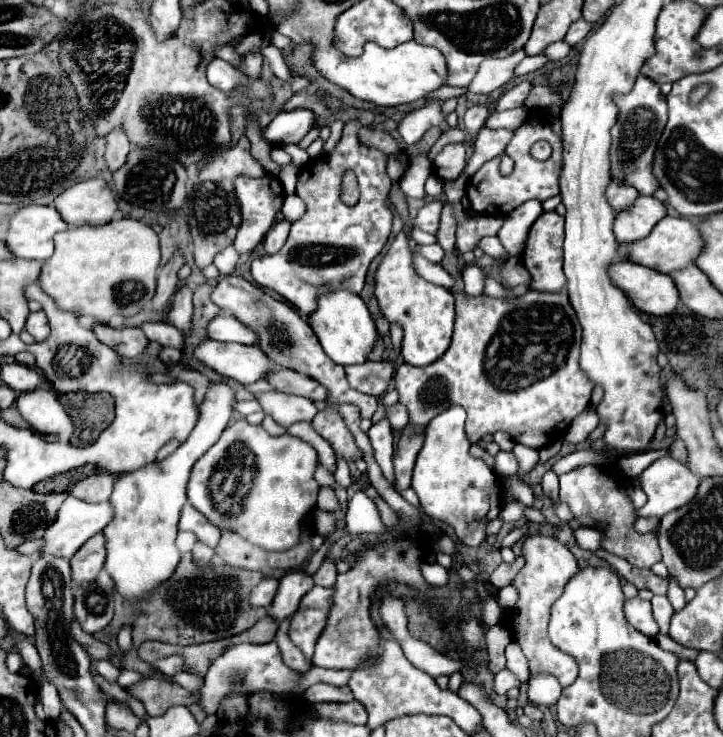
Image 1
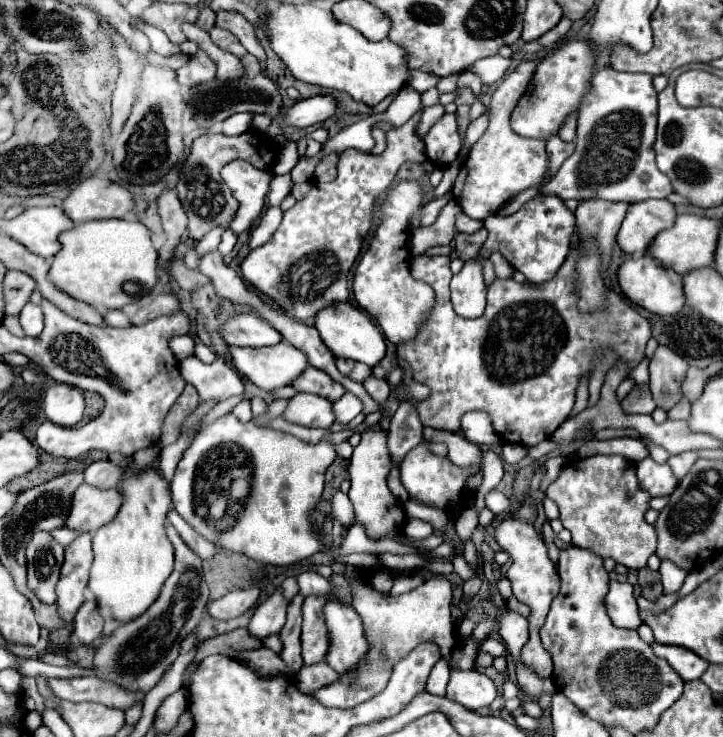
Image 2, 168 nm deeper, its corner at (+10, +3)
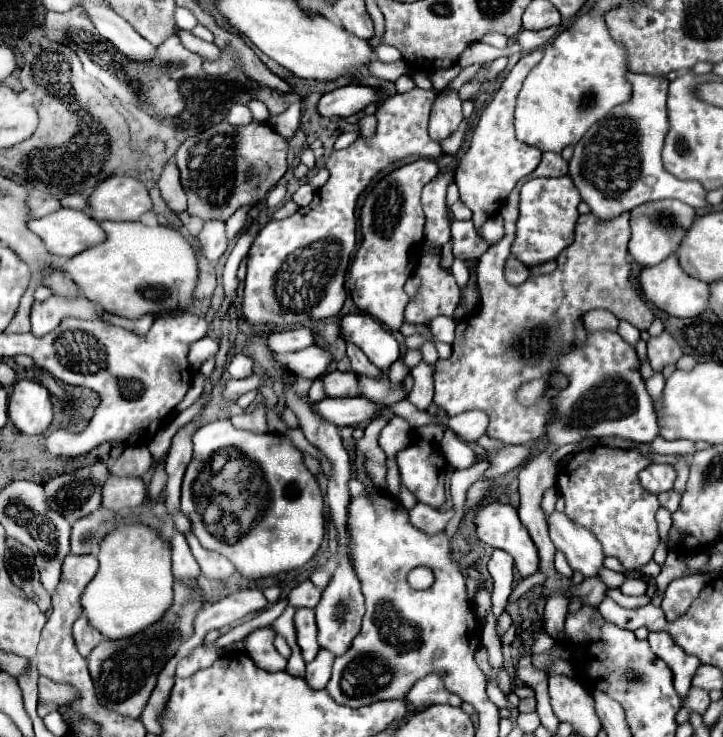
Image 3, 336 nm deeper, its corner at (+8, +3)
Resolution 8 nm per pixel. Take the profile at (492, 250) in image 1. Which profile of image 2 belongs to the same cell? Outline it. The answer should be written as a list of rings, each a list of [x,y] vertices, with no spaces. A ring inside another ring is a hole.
[[[460,213],[460,215],[456,217],[456,229],[458,229],[460,233],[476,233],[480,227],[482,227],[482,221],[474,221],[474,219],[470,219],[470,217],[464,215],[464,213]]]

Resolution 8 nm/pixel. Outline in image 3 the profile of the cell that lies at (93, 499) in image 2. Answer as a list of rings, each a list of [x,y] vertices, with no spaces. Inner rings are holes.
[[[110,477],[102,489],[102,507],[120,511],[126,507],[144,505],[148,493],[142,479],[136,477]]]

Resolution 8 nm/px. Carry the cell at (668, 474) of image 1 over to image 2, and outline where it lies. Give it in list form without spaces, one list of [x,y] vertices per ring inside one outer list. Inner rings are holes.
[[[646,457],[640,463],[636,463],[636,475],[638,475],[640,487],[650,497],[666,497],[678,485],[678,479],[674,477],[670,465],[668,463],[658,465],[656,461],[652,461],[652,457]]]

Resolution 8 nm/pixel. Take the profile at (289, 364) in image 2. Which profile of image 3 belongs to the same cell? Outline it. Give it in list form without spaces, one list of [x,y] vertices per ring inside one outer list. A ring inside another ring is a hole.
[[[312,345],[302,351],[276,355],[276,359],[284,369],[288,369],[296,377],[318,379],[326,373],[328,365],[332,363],[332,353],[320,345]]]

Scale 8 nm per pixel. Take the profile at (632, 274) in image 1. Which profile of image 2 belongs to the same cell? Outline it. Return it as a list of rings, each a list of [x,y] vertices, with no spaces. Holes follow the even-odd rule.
[[[652,257],[628,259],[618,267],[618,285],[622,293],[638,307],[656,313],[656,315],[674,315],[684,307],[684,291],[682,291],[682,275],[676,271],[656,263]]]

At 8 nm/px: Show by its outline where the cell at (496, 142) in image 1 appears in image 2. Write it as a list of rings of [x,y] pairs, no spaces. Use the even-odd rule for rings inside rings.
[[[568,41],[550,57],[540,61],[524,97],[520,97],[518,105],[512,111],[510,127],[514,133],[522,137],[548,139],[558,133],[562,121],[568,113],[576,111],[582,95],[590,89],[590,77],[594,67],[594,53],[588,41]]]

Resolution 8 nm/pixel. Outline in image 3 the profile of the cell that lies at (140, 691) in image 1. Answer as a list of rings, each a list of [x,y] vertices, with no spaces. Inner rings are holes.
[[[40,677],[38,679],[38,703],[52,703],[52,705],[64,705],[68,701],[72,701],[76,695],[76,691],[70,685],[62,685],[62,683],[54,683],[48,677]]]

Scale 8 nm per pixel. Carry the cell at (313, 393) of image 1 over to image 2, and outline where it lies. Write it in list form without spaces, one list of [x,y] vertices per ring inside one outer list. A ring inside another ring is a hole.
[[[314,367],[304,369],[304,373],[300,373],[300,377],[296,377],[296,381],[292,381],[292,387],[296,391],[306,391],[306,393],[320,395],[328,401],[336,401],[346,393],[342,385],[334,383],[324,371],[314,369]]]

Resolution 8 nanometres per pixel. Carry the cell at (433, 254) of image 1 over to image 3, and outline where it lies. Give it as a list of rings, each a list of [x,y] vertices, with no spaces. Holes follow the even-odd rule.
[[[454,221],[452,241],[454,241],[454,255],[462,259],[472,259],[472,257],[476,259],[488,249],[486,241],[478,237],[473,221]]]

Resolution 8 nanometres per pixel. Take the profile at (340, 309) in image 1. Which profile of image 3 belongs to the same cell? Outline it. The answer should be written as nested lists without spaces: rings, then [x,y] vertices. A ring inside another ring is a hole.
[[[350,313],[342,317],[340,325],[342,337],[358,345],[378,369],[386,371],[400,357],[400,345],[396,337],[374,317],[364,313]]]

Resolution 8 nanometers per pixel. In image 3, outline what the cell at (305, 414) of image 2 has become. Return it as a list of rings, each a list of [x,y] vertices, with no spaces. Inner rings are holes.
[[[344,397],[344,399],[322,399],[314,405],[314,409],[330,423],[344,425],[360,425],[364,421],[372,421],[380,413],[380,405],[370,401],[368,397]]]

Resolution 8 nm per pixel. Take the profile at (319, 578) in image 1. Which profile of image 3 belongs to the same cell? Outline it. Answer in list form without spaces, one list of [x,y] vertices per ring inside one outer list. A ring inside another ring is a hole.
[[[304,581],[298,587],[294,587],[288,595],[288,605],[292,607],[308,607],[314,609],[318,605],[318,599],[322,597],[322,589],[314,587],[312,581]]]

